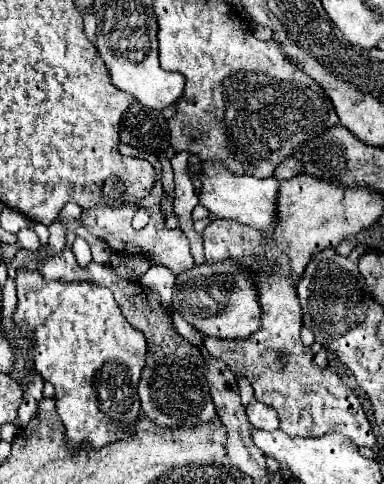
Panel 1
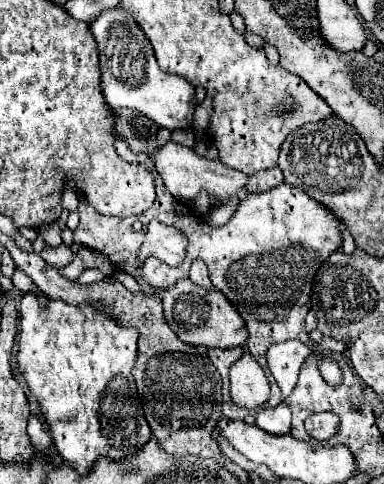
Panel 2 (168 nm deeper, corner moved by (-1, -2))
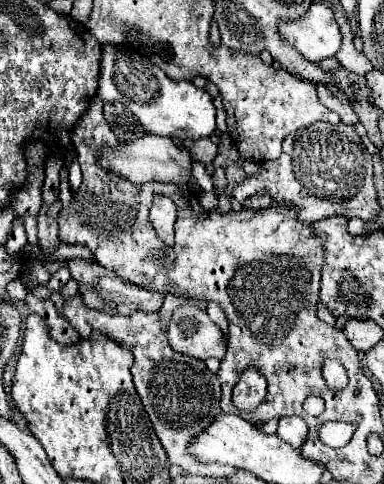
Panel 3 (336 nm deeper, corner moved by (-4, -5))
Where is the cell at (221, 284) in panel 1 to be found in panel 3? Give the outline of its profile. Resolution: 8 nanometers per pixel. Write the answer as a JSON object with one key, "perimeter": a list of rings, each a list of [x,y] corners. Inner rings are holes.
{"perimeter":[[[180,305],[168,323],[168,341],[172,349],[196,357],[222,359],[226,353],[224,331],[196,305]]]}

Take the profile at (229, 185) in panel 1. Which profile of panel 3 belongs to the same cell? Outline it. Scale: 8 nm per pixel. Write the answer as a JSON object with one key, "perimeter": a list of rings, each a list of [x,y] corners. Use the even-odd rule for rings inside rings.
{"perimeter":[[[144,135],[132,143],[120,143],[116,151],[106,149],[100,155],[100,165],[134,185],[142,185],[146,181],[160,181],[160,183],[176,183],[176,185],[186,185],[196,189],[194,177],[192,177],[192,155],[184,149],[178,147],[172,139],[168,137],[156,137],[156,135]]]}

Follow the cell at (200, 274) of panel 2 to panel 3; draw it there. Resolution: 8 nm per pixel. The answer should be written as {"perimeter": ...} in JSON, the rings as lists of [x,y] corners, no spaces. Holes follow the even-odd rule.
{"perimeter":[[[208,301],[208,307],[206,307],[206,313],[210,315],[210,319],[214,321],[214,323],[218,323],[218,327],[220,329],[224,329],[224,331],[228,331],[228,319],[226,319],[226,315],[224,315],[224,311],[216,305],[216,301]]]}

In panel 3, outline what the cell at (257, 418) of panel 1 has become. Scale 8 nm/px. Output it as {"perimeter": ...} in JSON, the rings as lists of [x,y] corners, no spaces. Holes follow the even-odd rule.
{"perimeter":[[[280,417],[276,435],[294,447],[300,447],[308,435],[308,427],[300,417]]]}

